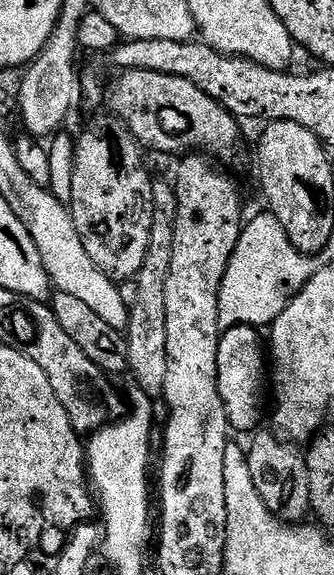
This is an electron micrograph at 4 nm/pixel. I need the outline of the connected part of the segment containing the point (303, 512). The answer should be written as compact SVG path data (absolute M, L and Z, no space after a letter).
M271 429L263 430L251 435L252 447L249 445L246 450L254 488L258 488L262 504L266 504L266 508L275 518L289 524L303 523L310 514L310 484L306 484L304 454L296 451L299 449L291 441L277 436Z

